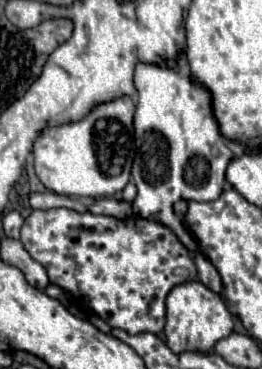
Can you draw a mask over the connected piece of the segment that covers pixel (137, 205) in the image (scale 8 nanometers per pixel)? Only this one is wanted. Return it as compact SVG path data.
M138 64L134 84L138 90L138 104L134 114L136 156L132 182L138 194L132 202L132 212L170 226L180 242L196 252L194 238L182 226L182 220L174 216L172 206L178 200L216 200L224 188L226 166L234 154L224 144L218 124L214 122L210 92L202 84L194 84L190 78L182 78L170 68L154 64Z

